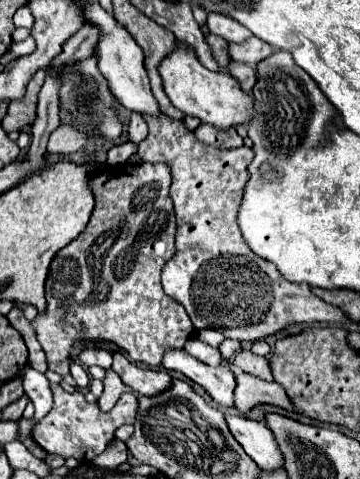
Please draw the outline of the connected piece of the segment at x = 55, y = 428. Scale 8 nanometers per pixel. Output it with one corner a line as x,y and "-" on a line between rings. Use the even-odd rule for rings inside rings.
52,385
52,393
54,393
54,407
46,417
42,417
36,423
32,437
44,451
56,453
64,459
74,457
80,461
92,461
96,455
100,455
106,449
108,441
112,441
114,431
122,423
132,423
136,415
134,393
124,393
110,411
102,411
96,403
88,403
80,389
76,389
74,393
66,393
60,389
60,385

